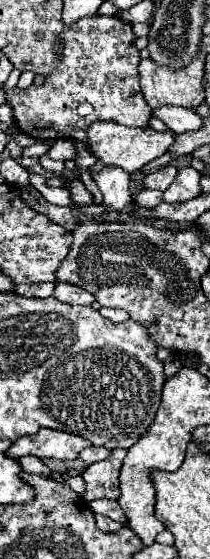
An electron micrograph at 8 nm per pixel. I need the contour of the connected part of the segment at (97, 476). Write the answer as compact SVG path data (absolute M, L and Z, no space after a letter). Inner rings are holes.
M114 449L108 459L90 465L84 471L86 493L82 495L82 499L86 503L94 499L118 499L120 497L118 473L120 473L124 455L126 455L126 449Z

